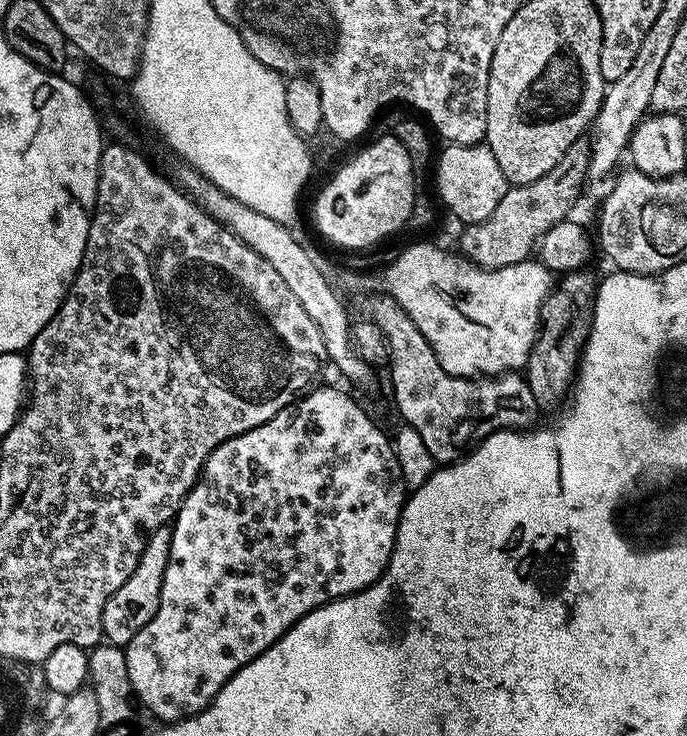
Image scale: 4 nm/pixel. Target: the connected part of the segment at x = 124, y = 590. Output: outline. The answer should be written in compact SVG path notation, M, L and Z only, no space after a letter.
M171 527L155 528L134 566L134 574L130 574L130 578L126 578L126 582L122 582L122 586L118 586L118 590L114 590L114 594L106 602L102 610L102 630L103 639L107 643L127 646L134 634L138 634L138 630L142 630L142 626L146 626L146 622L154 618L162 594L162 578L166 574L170 558L171 537Z

